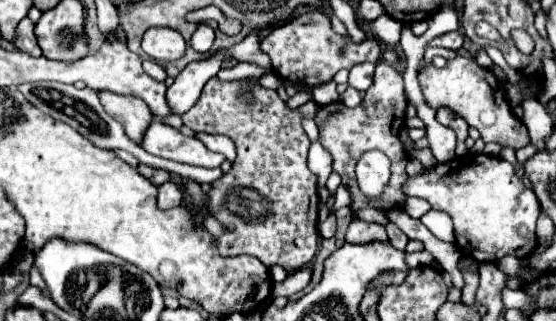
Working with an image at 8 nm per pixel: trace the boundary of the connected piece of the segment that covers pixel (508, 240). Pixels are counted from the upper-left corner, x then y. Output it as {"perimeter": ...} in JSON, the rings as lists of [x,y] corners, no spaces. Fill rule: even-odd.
{"perimeter":[[[466,154],[462,158],[454,158],[448,164],[424,170],[416,178],[408,178],[404,194],[424,198],[434,210],[448,212],[454,220],[456,246],[460,254],[470,256],[476,262],[498,262],[508,254],[524,260],[532,256],[538,246],[538,198],[518,178],[514,166],[502,158],[488,154]]]}

